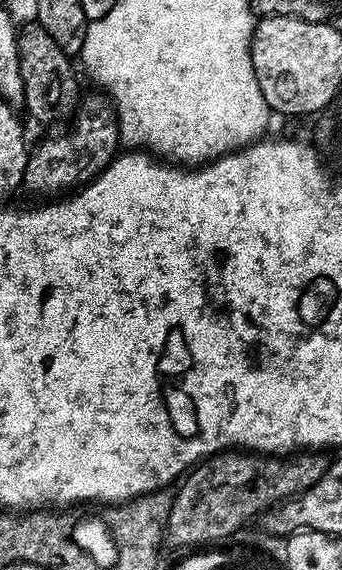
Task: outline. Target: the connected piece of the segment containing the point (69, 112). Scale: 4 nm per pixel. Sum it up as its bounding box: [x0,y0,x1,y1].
[18,25,82,123]

